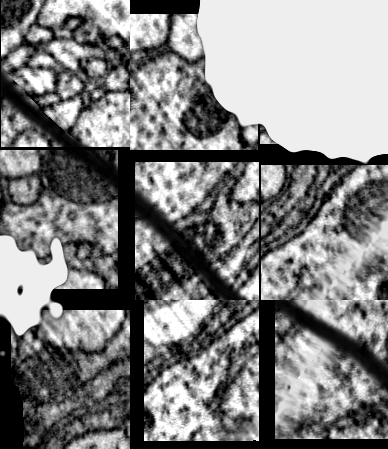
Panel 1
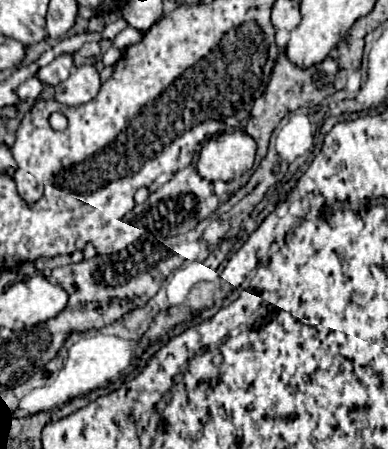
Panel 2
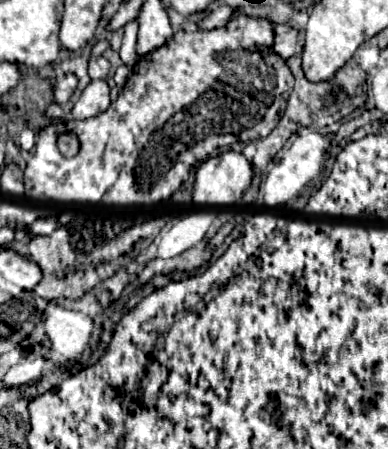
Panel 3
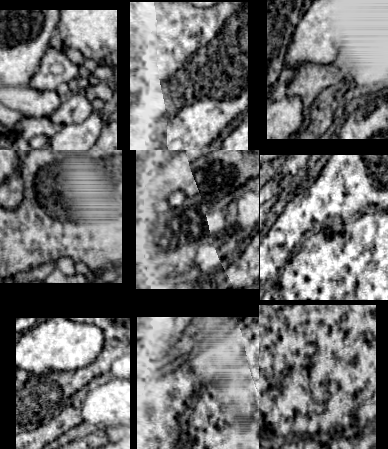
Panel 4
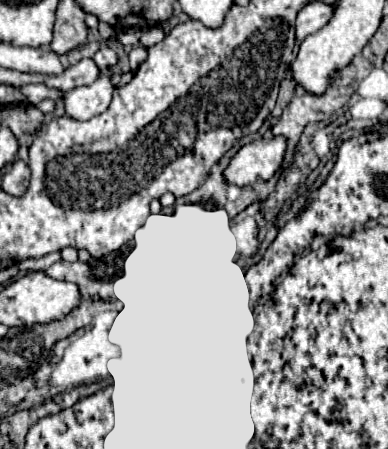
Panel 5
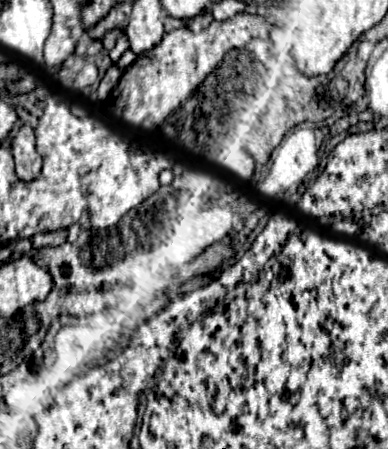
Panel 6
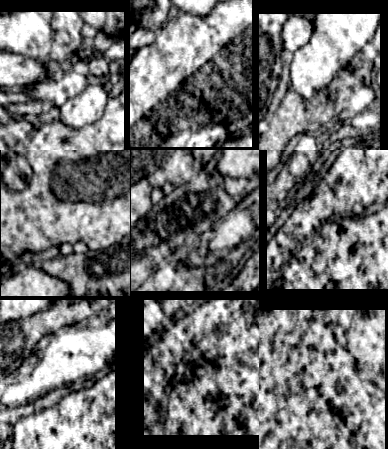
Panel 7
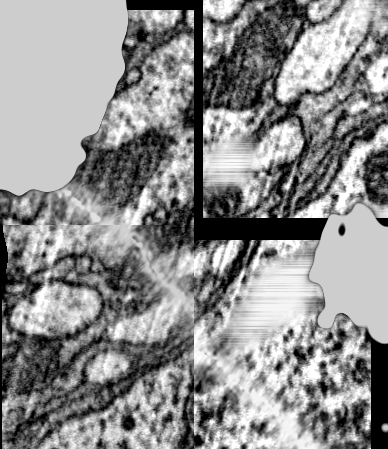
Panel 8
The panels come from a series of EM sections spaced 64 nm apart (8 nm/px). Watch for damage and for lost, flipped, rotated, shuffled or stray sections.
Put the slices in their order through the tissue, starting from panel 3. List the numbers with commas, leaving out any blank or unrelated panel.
3, 6, 2, 7, 5, 4, 8, 1

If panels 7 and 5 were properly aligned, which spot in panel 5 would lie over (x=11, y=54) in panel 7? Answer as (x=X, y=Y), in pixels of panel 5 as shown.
(x=17, y=43)

